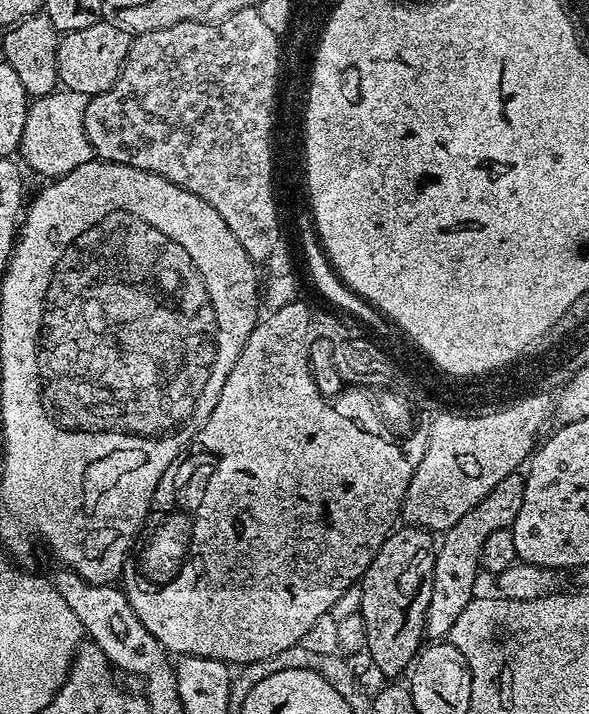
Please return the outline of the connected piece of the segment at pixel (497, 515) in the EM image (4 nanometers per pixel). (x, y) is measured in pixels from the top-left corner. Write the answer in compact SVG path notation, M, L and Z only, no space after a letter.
M519 471L510 473L470 514L462 514L458 522L439 537L436 548L436 561L432 575L432 593L430 606L426 606L426 622L424 634L429 641L436 642L447 637L448 632L458 622L458 614L466 610L471 602L476 588L476 572L480 568L480 555L482 542L486 542L486 534L494 534L494 530L511 528L514 518L518 518L518 510L522 507L522 494L524 493L524 476Z

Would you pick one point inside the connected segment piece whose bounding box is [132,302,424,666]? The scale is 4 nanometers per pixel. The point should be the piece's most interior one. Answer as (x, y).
(298, 502)

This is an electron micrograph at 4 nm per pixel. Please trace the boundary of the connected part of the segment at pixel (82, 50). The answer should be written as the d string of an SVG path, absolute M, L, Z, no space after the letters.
M101 22L89 26L87 30L63 33L58 46L59 83L69 92L77 92L89 98L110 90L110 86L114 86L124 71L133 39L133 33L120 28L115 22Z

